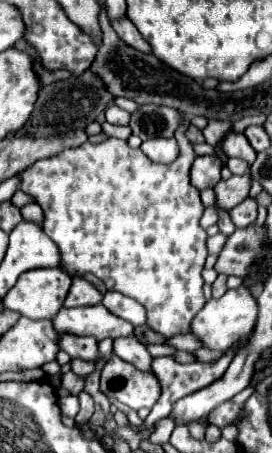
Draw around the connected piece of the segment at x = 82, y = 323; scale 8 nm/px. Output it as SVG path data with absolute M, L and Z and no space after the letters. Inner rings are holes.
M104 305L94 307L62 307L58 315L52 319L54 329L58 333L74 333L74 335L94 335L98 341L106 337L128 337L134 335L134 325L112 315Z

